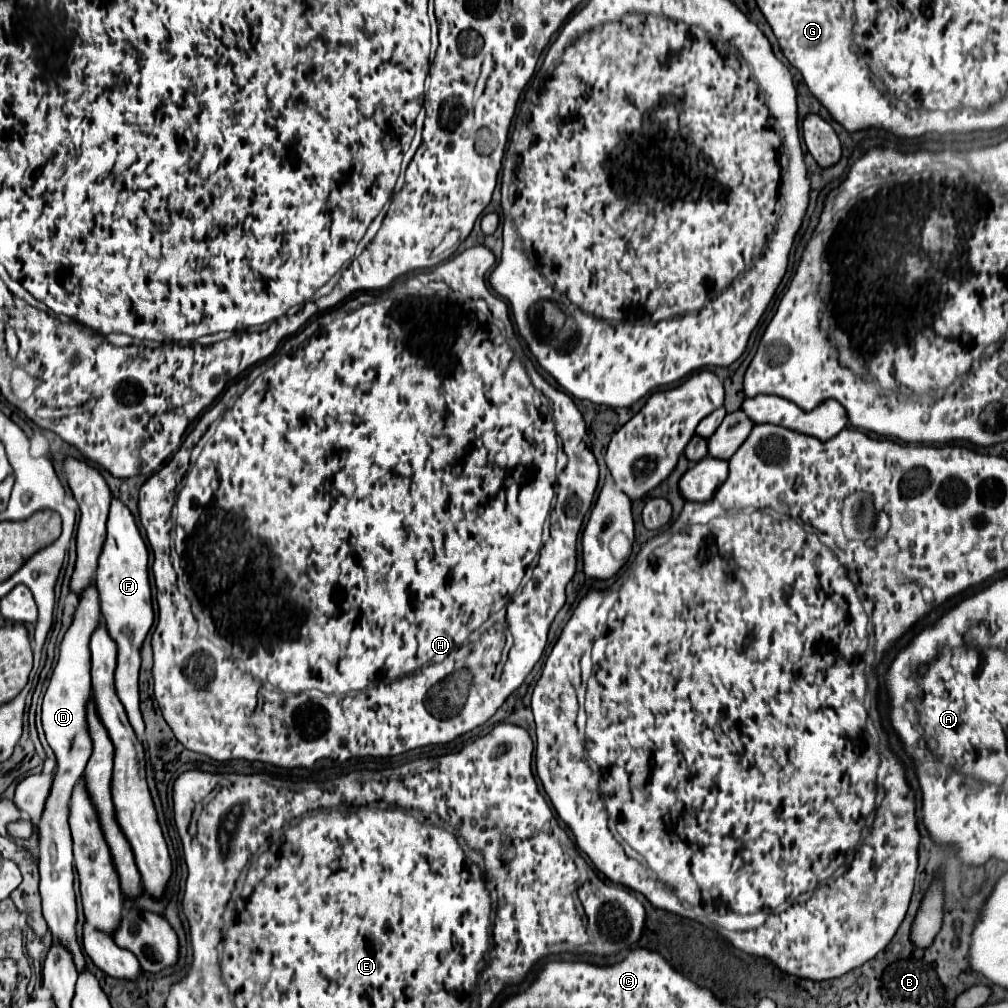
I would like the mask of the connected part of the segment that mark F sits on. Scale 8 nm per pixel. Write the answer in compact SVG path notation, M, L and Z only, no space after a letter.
M111 499L109 519L107 519L107 537L103 543L103 551L99 555L95 585L101 597L101 615L109 635L117 641L117 673L115 673L115 689L123 707L127 709L127 717L135 735L143 739L143 719L139 711L139 691L137 677L141 665L141 645L153 625L153 605L151 605L151 587L147 575L147 545L137 529L133 513L119 501Z

